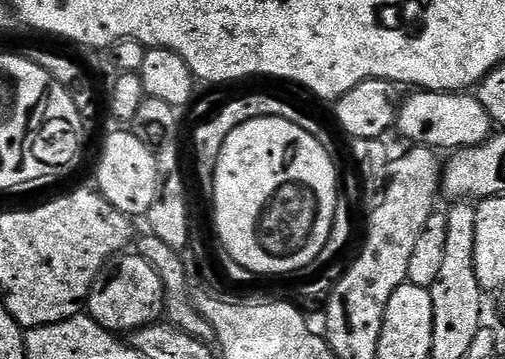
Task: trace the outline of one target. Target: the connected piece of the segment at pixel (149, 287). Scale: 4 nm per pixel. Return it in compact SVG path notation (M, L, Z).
M119 254L109 260L94 279L94 285L90 287L88 314L112 333L129 334L137 328L159 323L165 306L164 286L154 267L137 254Z

